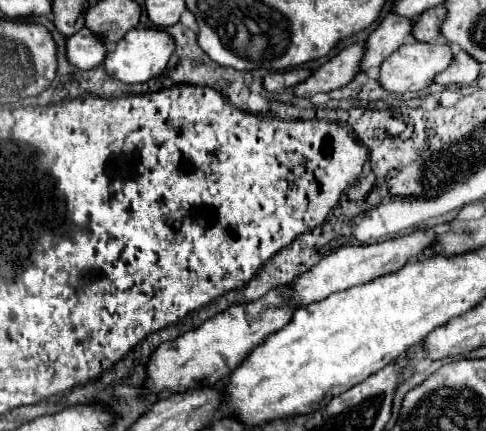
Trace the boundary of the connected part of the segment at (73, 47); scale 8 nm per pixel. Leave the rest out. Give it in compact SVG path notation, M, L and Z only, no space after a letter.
M81 28L79 32L67 38L67 58L79 70L89 70L103 64L107 54L107 44L93 32L89 32L89 28Z

